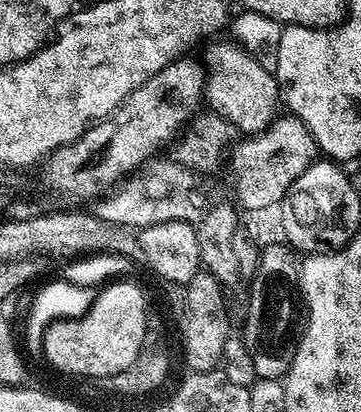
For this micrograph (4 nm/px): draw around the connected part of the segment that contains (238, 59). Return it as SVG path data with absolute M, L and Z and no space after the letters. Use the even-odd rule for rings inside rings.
M215 43L207 51L205 70L205 103L214 114L225 117L239 132L248 136L259 134L274 123L281 111L281 92L274 74L267 71L238 43Z

